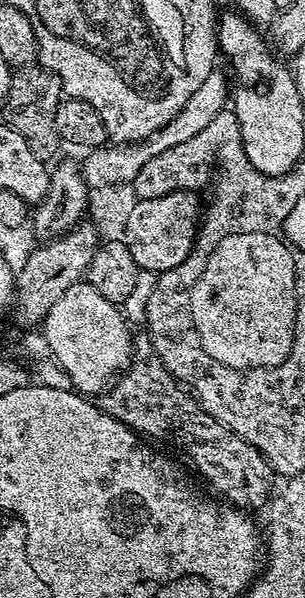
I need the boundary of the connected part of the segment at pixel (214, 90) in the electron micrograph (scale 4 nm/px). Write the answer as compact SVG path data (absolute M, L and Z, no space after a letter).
M216 68L205 78L204 84L200 84L200 88L192 92L188 104L184 104L184 108L180 108L180 112L176 112L176 116L172 116L172 120L168 120L168 124L164 124L164 128L160 128L152 136L148 136L142 142L107 144L91 149L87 153L90 155L80 162L81 172L89 189L96 191L103 186L133 183L136 172L140 172L140 168L144 168L144 164L148 164L152 156L160 156L160 152L168 152L168 148L176 148L176 144L185 144L187 140L192 140L192 136L200 133L221 110L227 109L231 94L227 75L225 78L221 69Z

